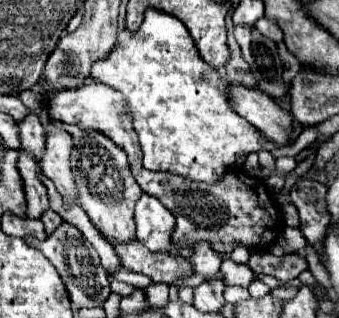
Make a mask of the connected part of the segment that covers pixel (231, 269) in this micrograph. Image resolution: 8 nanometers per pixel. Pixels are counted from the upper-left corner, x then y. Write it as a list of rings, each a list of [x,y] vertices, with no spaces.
[[[228,258],[222,262],[220,272],[224,274],[224,284],[226,286],[242,286],[242,288],[248,288],[248,284],[254,278],[254,272],[246,264],[236,264],[236,262],[228,260]]]

